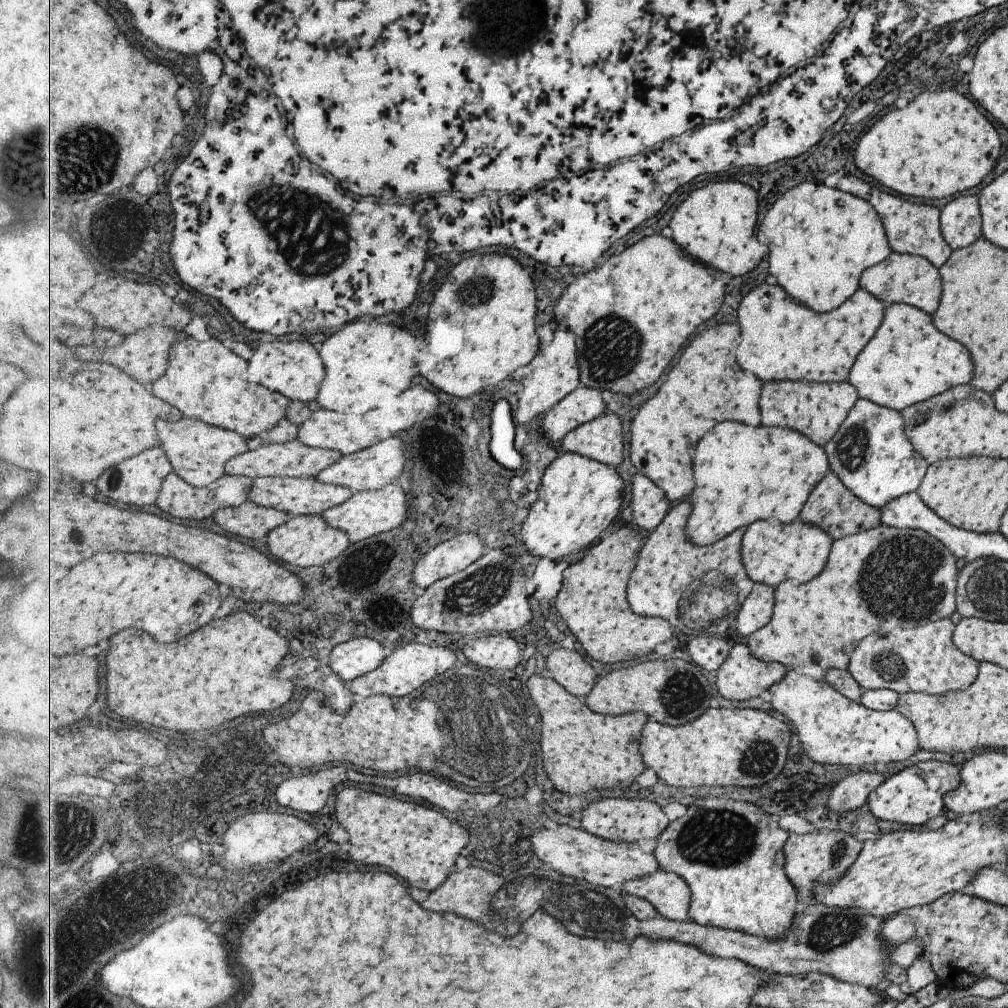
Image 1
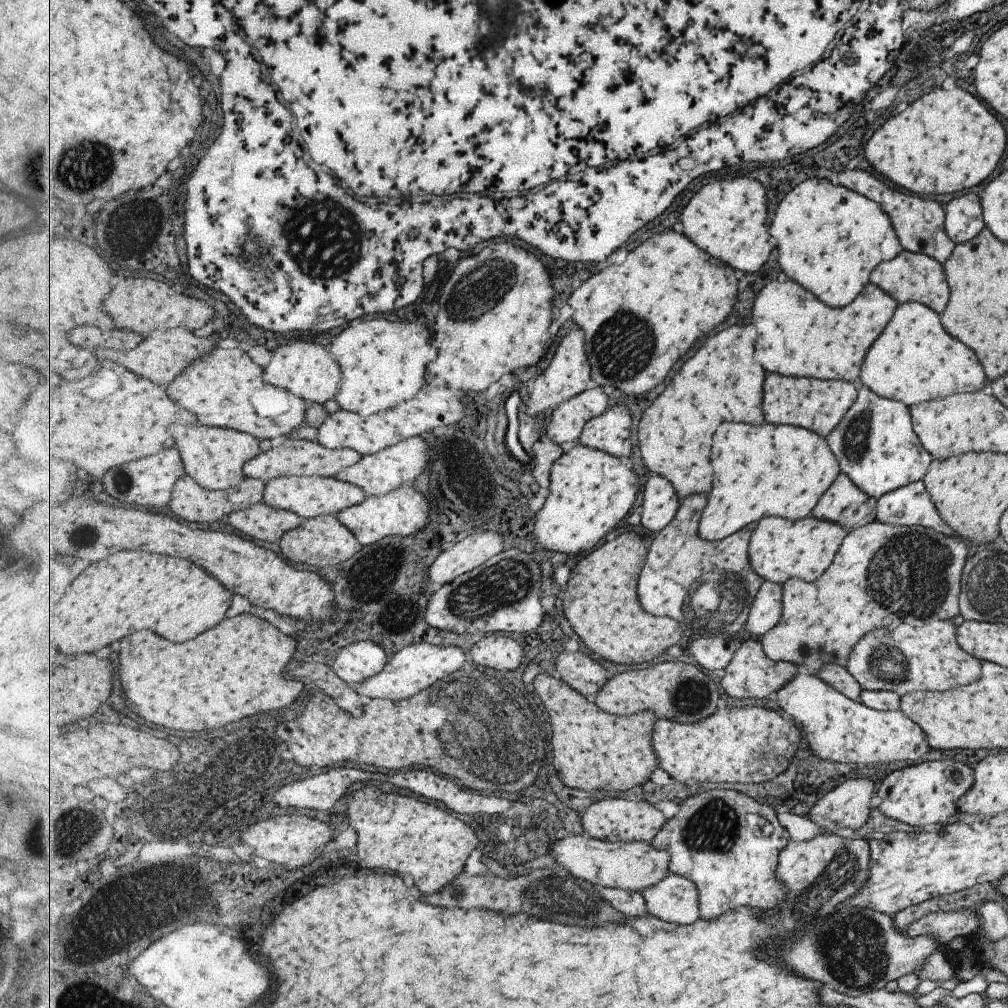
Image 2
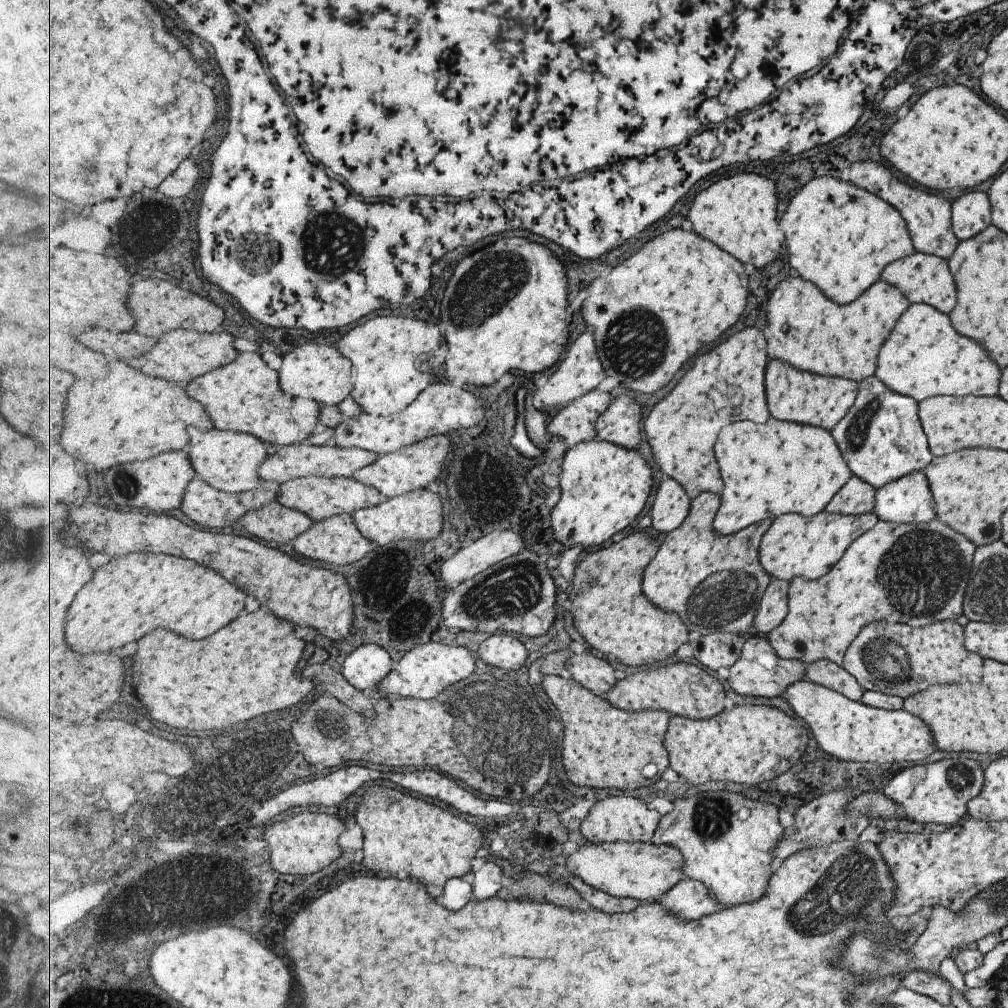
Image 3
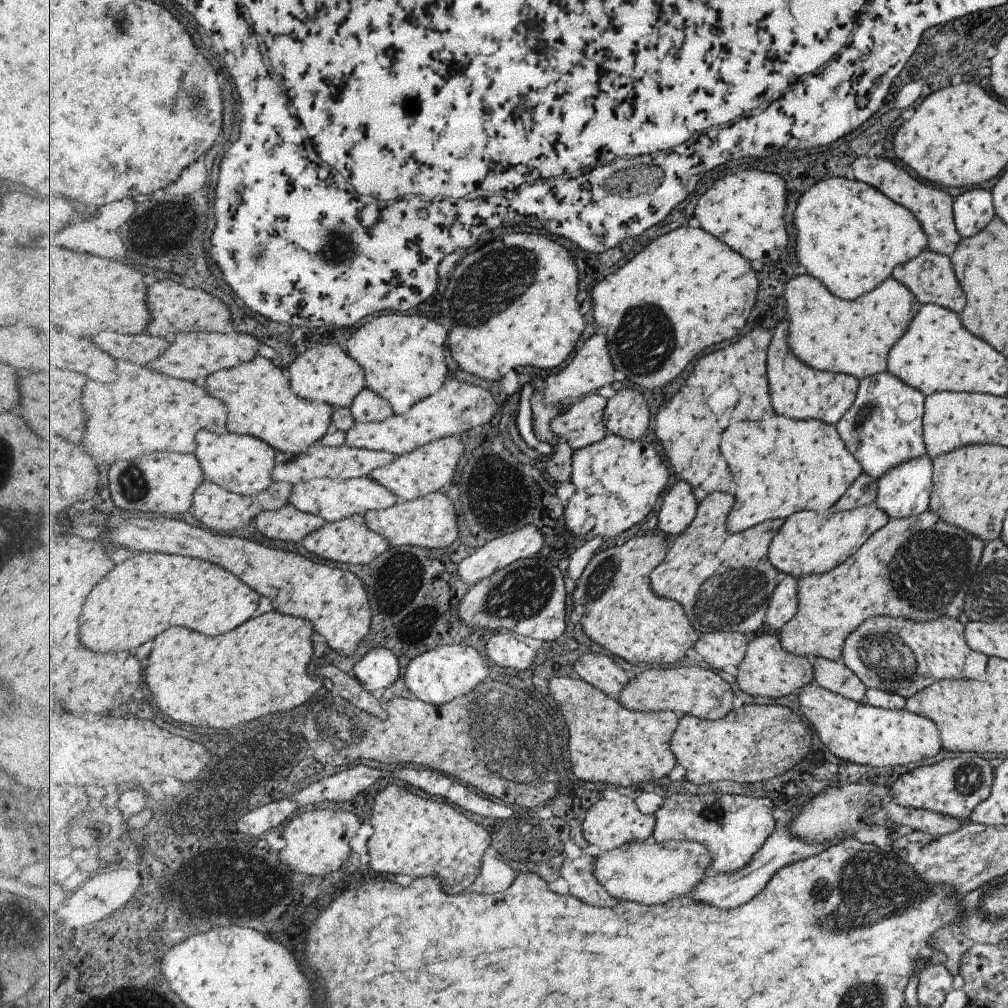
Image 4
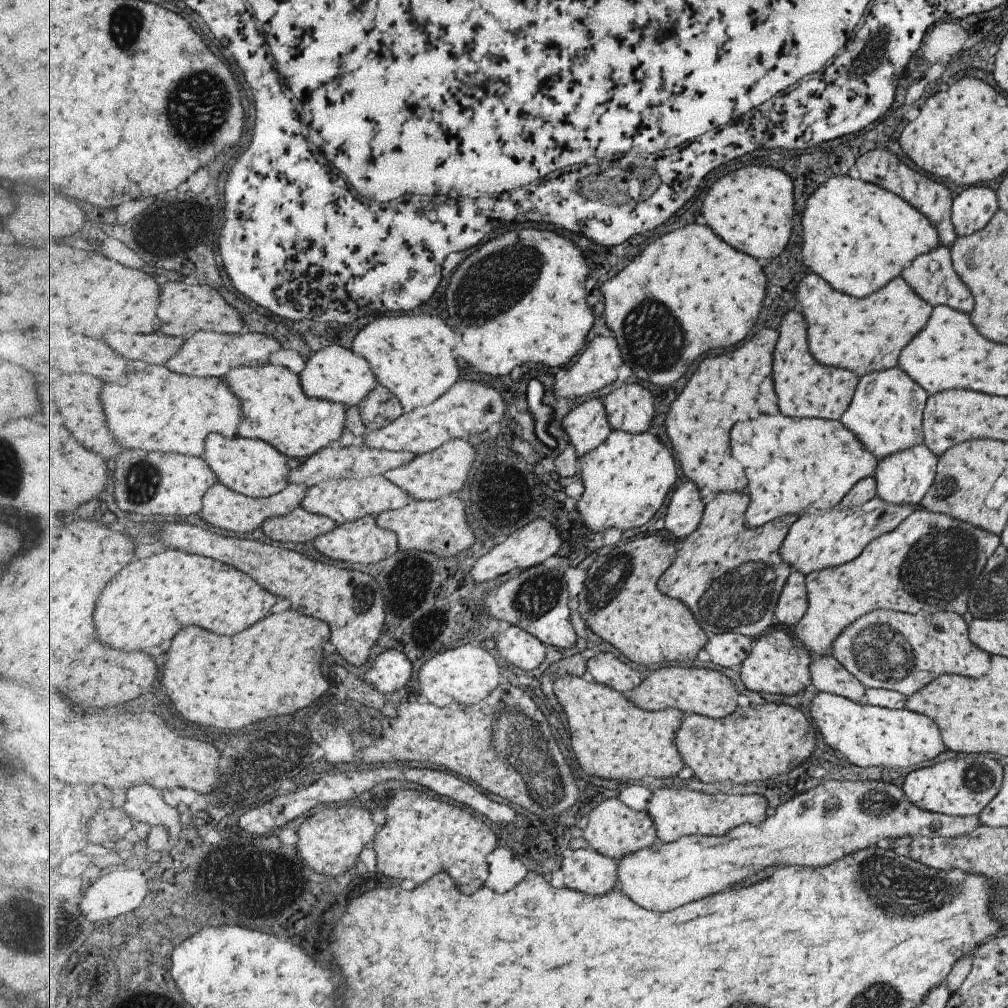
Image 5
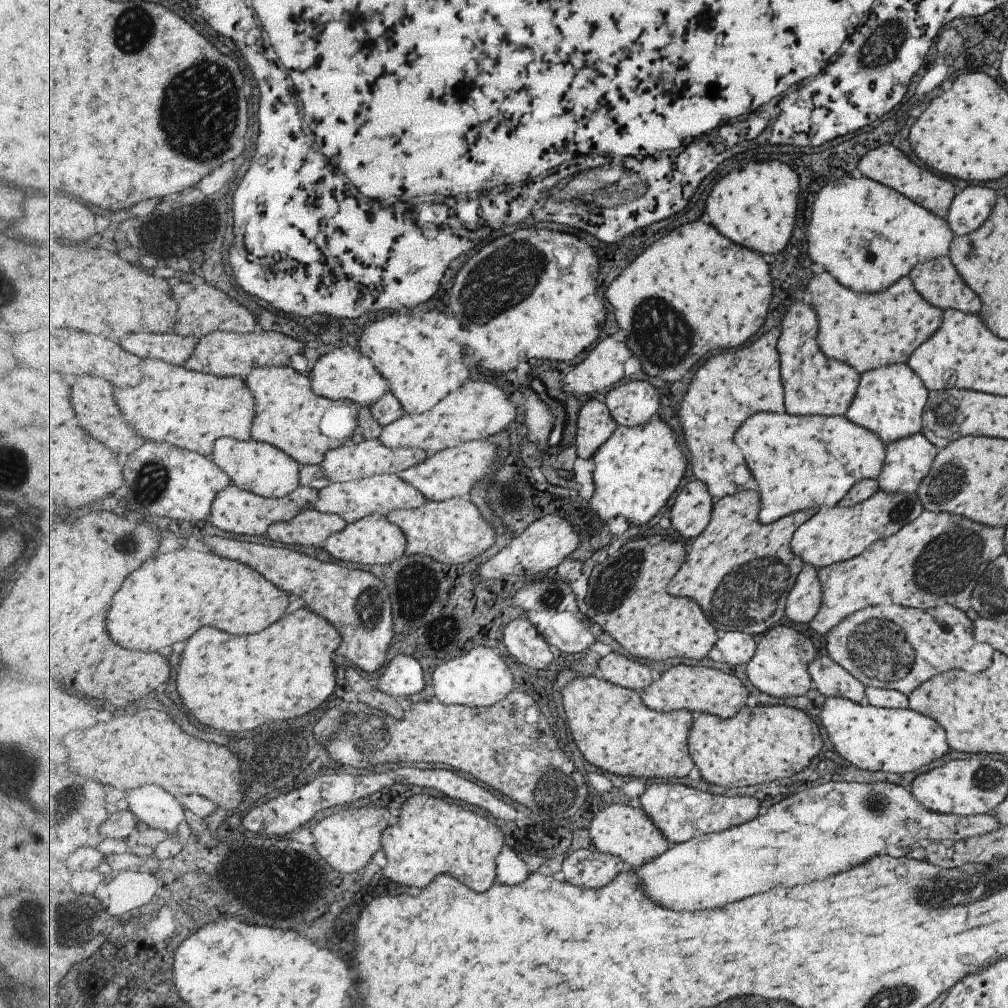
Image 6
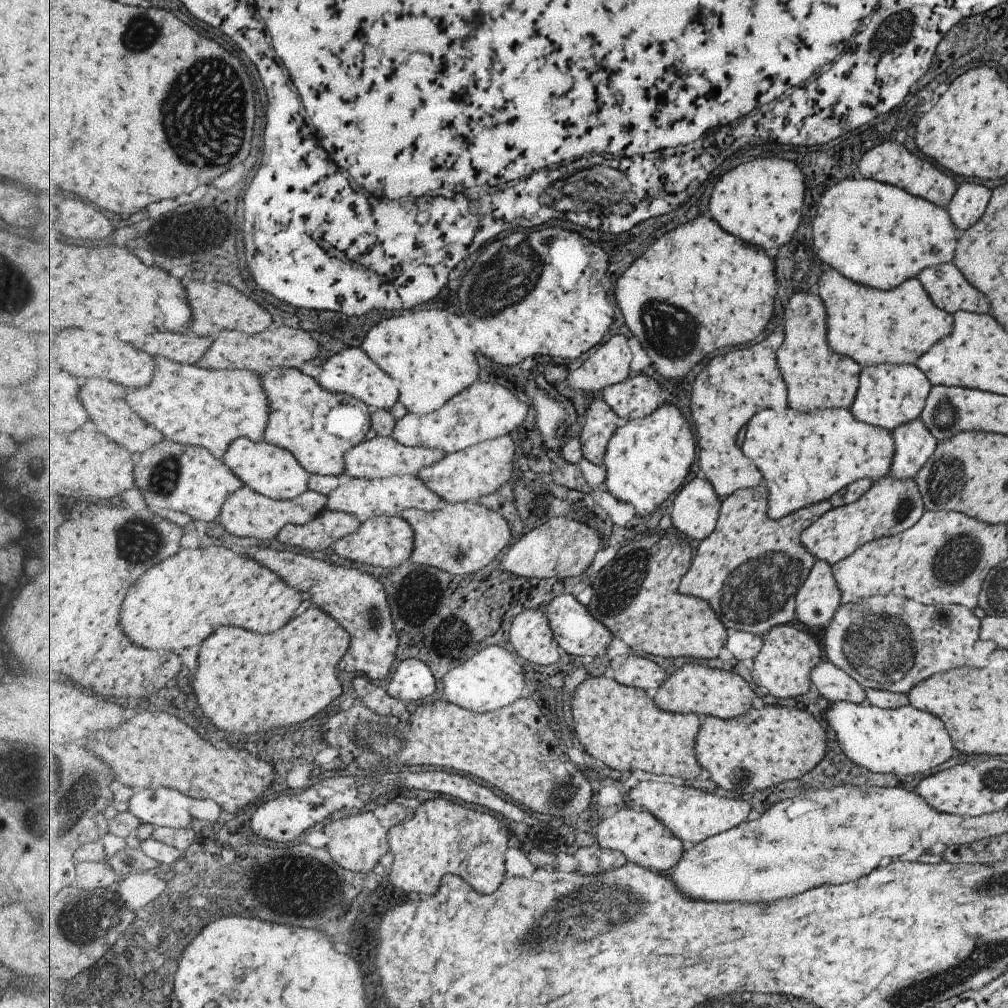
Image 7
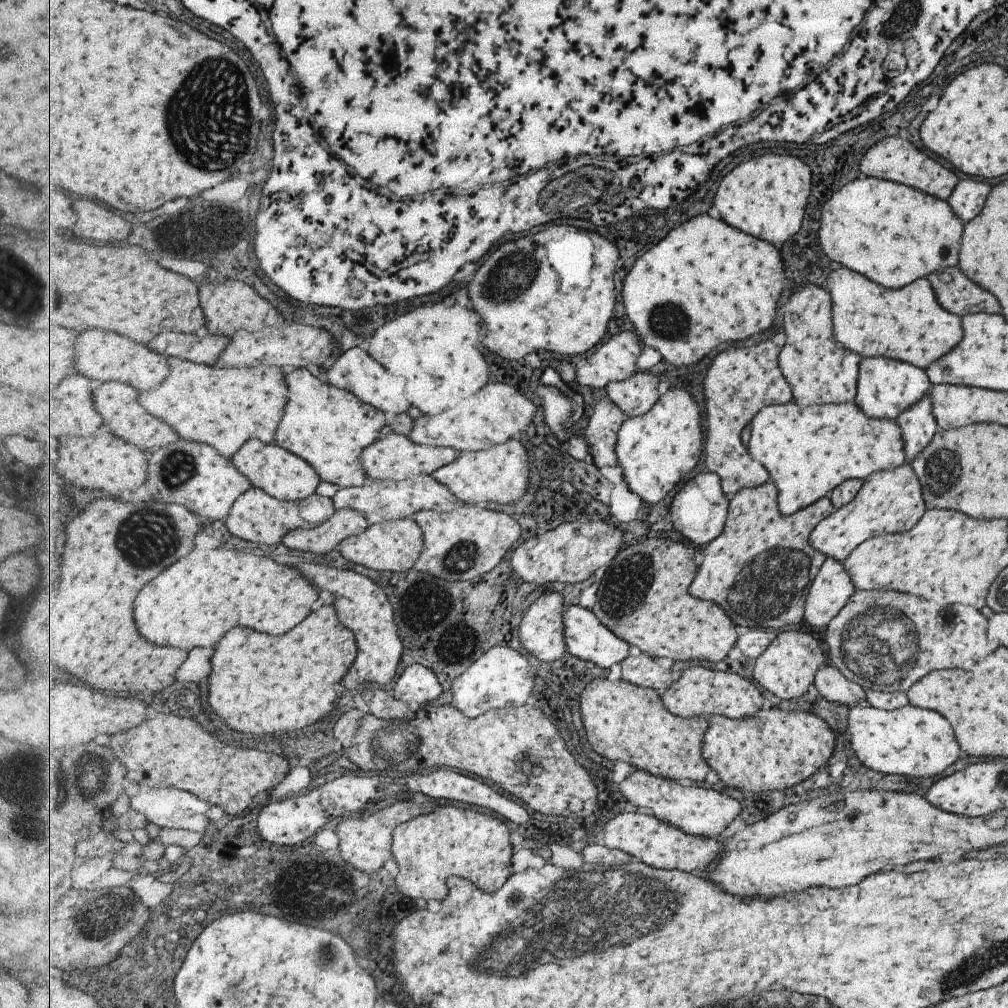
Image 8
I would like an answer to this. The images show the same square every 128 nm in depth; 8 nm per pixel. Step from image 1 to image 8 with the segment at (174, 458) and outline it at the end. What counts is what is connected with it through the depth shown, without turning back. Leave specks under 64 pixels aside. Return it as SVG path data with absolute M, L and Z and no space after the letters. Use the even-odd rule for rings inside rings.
M257 438L247 442L231 460L234 466L250 479L254 487L281 501L296 502L311 497L317 492L317 486L322 481L318 472L305 459L281 446L261 442Z

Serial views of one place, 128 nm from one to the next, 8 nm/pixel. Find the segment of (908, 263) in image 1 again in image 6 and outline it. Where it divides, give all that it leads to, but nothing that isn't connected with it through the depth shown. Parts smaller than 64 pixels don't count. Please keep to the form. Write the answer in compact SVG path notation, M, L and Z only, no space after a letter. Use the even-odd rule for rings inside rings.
M947 255L915 264L909 278L921 298L931 306L955 308L967 314L979 312L977 296L963 284Z

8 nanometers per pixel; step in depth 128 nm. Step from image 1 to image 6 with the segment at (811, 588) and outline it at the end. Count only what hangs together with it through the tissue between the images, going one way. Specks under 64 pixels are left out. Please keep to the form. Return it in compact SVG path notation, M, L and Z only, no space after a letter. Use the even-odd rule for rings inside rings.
M922 511L915 520L897 530L888 538L874 541L862 554L850 560L817 570L823 590L821 608L809 627L820 634L827 634L840 621L867 606L895 604L903 607L935 609L953 606L965 613L970 608L970 595L975 582L995 558L1004 553L1004 530L987 527L953 514Z

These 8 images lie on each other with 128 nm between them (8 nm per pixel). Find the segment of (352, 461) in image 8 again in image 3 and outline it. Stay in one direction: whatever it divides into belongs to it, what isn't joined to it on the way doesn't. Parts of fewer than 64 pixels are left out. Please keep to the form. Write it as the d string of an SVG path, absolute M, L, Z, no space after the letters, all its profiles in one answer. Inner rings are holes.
M241 351L235 362L195 378L187 392L211 410L211 418L215 418L215 428L219 430L249 433L264 440L270 447L277 444L284 448L304 443L318 429L322 405L317 401L288 395L279 382L278 370L269 368L260 355Z

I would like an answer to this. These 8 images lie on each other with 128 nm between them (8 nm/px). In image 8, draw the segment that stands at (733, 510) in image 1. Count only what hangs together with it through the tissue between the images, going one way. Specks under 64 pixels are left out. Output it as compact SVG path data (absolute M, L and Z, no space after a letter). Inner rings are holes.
M789 402L785 406L769 406L758 414L751 423L751 438L749 452L755 461L762 463L771 478L775 480L778 492L779 511L790 516L807 509L807 506L831 492L843 480L856 479L865 482L872 473L895 469L909 462L904 458L900 431L894 421L886 419L871 419L855 402L851 404L825 404L809 407L798 406Z

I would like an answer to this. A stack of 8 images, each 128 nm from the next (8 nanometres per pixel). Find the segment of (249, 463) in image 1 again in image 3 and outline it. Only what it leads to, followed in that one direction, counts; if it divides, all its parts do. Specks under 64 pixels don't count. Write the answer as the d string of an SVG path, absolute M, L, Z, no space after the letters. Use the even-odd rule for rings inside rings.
M307 440L301 444L286 446L281 452L271 453L270 457L267 458L267 462L263 462L263 466L259 468L259 476L264 481L278 483L310 476L352 477L359 470L375 464L379 458L381 458L381 455L367 449L359 447L343 448L339 445L312 445Z

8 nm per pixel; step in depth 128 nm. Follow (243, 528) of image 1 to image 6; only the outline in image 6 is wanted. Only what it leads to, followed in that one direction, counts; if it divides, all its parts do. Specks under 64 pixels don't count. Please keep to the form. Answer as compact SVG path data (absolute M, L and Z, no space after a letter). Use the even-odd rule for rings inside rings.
M316 509L300 513L294 520L272 525L266 537L281 544L323 547L327 538L341 533L349 523L337 514L326 514Z

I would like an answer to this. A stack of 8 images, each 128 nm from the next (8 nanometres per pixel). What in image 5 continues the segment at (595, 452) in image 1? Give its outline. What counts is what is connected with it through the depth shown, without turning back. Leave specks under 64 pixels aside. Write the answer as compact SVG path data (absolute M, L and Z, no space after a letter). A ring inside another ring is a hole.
M630 383L604 397L608 418L614 430L641 434L651 428L655 398L641 383Z

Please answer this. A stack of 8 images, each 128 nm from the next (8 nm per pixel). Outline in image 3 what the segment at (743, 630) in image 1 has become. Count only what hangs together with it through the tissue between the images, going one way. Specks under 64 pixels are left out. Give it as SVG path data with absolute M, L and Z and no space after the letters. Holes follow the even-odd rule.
M781 579L771 582L755 616L754 631L769 634L786 621L790 613L789 584L790 582Z

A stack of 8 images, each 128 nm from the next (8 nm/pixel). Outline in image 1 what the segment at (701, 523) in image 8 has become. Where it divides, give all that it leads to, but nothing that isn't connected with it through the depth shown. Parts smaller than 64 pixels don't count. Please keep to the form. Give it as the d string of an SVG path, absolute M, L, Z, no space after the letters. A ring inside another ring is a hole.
M636 474L632 478L629 489L632 524L645 531L658 529L670 513L671 500L663 492L663 488L648 476Z

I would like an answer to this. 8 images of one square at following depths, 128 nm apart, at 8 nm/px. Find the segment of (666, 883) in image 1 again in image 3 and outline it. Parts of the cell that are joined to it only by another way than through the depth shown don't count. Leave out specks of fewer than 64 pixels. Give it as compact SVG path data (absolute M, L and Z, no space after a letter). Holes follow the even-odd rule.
M684 878L673 890L657 900L669 914L690 920L717 914L728 907L711 896L711 890L697 879Z

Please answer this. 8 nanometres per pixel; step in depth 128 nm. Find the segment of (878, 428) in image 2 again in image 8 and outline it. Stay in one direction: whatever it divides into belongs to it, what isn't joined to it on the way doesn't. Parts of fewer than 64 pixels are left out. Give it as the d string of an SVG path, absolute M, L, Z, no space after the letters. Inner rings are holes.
M863 358L857 372L857 396L854 402L871 419L895 421L899 414L924 398L931 384L923 369L887 358Z

